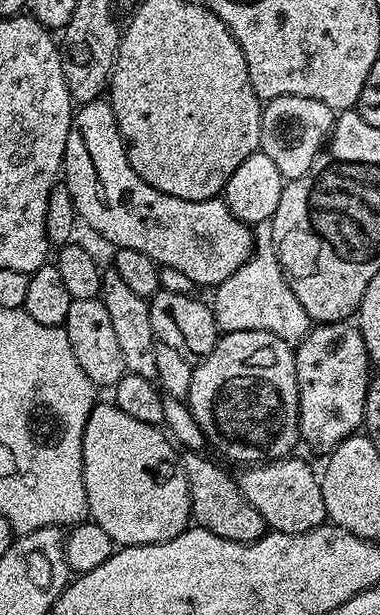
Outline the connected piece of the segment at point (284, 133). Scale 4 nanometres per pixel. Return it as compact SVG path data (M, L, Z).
M285 95L269 100L263 106L260 149L276 164L276 169L280 169L283 180L304 177L304 173L308 173L334 129L335 114L324 101L312 101L312 97Z

